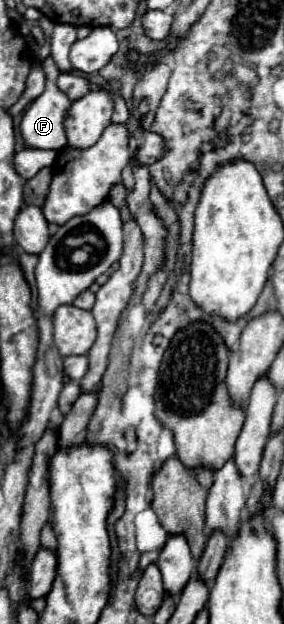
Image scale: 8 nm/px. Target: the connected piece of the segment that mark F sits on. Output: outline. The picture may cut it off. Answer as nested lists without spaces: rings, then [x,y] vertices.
[[[48,56],[42,62],[42,68],[44,68],[44,74],[46,74],[46,90],[44,90],[44,94],[40,94],[24,110],[24,116],[22,116],[22,122],[20,122],[20,134],[22,134],[24,142],[26,142],[26,146],[30,146],[30,148],[38,148],[38,150],[64,150],[68,146],[66,130],[64,130],[64,116],[66,116],[66,110],[70,108],[72,100],[64,92],[60,92],[58,86],[56,86],[56,78],[58,78],[60,70],[54,64],[52,56]]]

